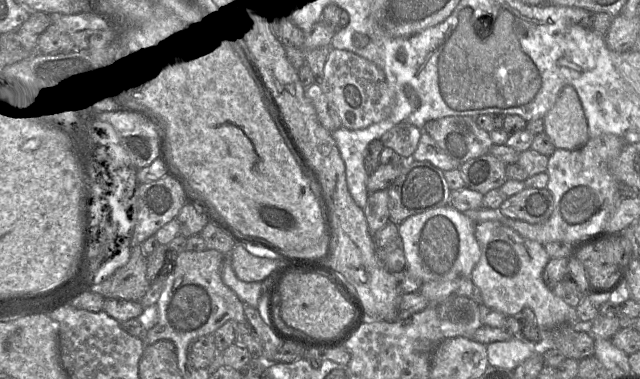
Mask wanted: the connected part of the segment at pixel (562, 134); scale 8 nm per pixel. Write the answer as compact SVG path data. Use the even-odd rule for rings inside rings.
M571 85L562 88L543 122L544 131L556 149L576 150L589 140L588 123L581 101Z

